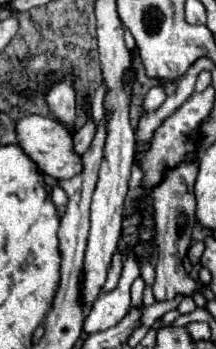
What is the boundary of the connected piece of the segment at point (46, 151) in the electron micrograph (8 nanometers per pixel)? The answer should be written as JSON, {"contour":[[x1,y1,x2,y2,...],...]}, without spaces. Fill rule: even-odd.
{"contour":[[30,114,16,124,16,144,52,178,72,178,80,172,80,156,72,152,72,134,52,118]]}

